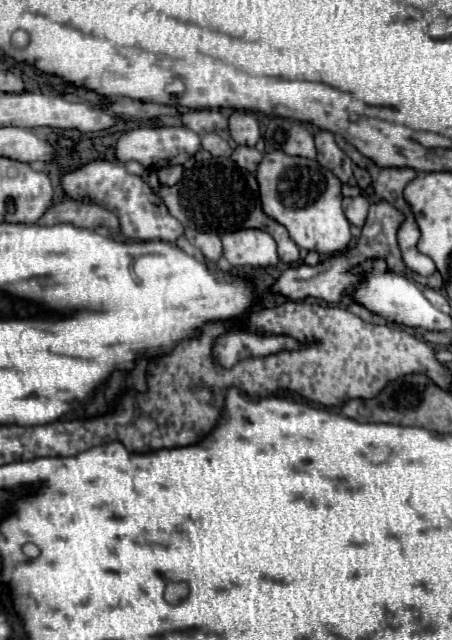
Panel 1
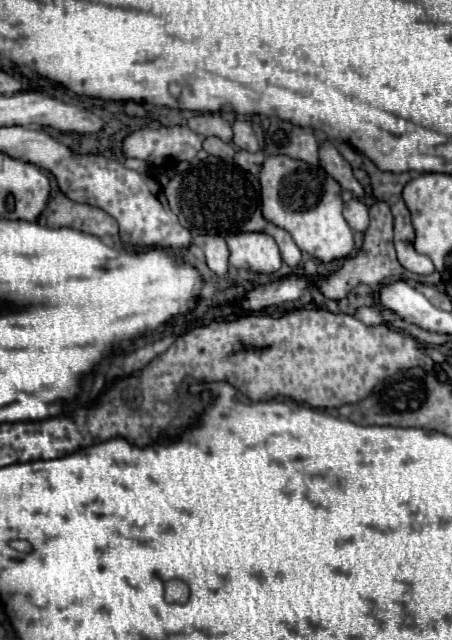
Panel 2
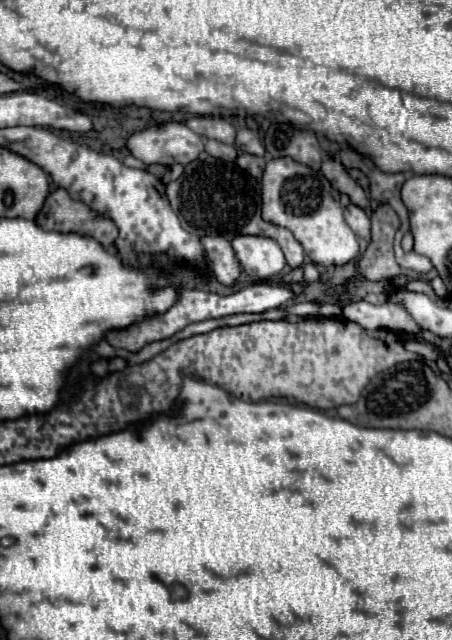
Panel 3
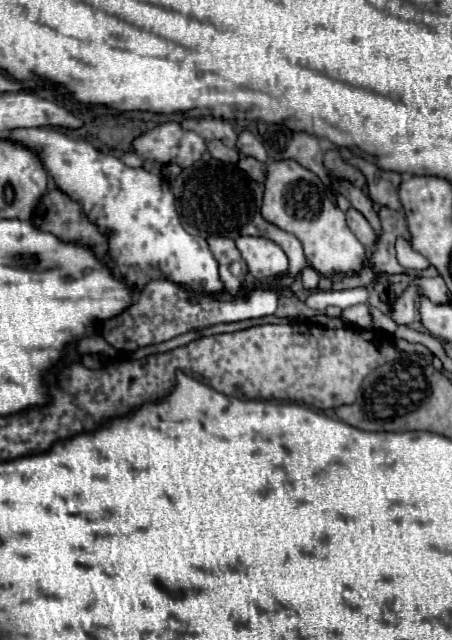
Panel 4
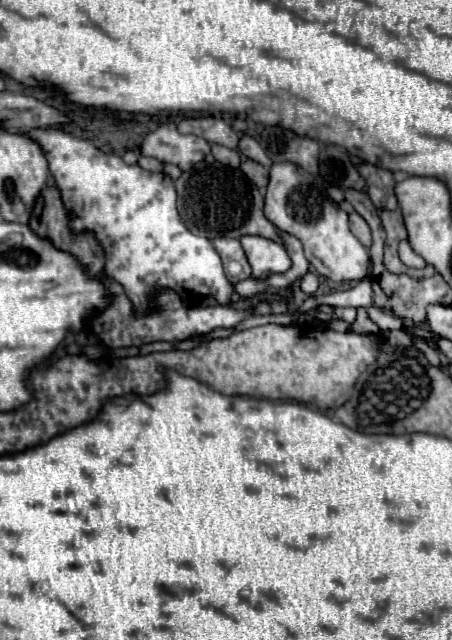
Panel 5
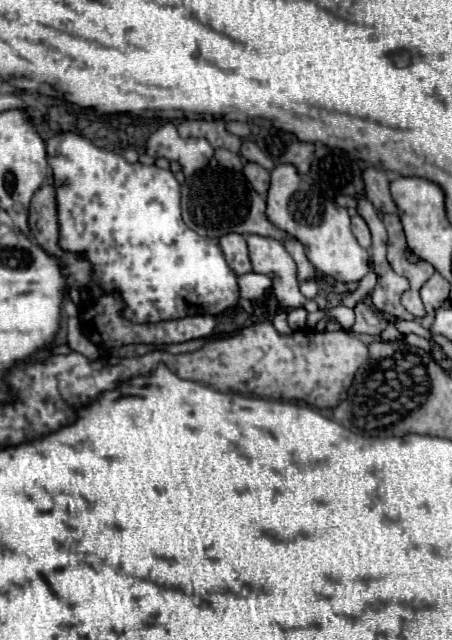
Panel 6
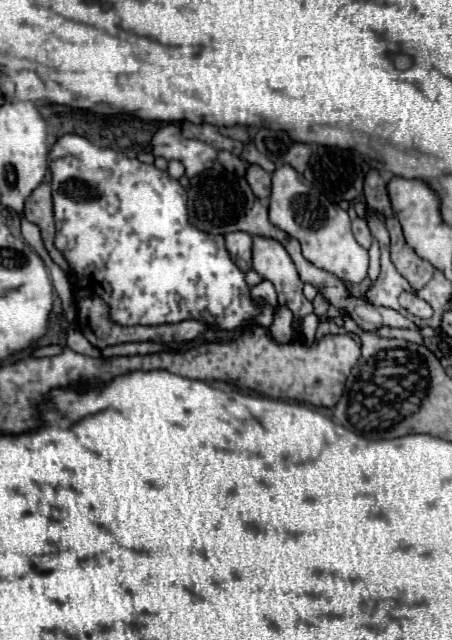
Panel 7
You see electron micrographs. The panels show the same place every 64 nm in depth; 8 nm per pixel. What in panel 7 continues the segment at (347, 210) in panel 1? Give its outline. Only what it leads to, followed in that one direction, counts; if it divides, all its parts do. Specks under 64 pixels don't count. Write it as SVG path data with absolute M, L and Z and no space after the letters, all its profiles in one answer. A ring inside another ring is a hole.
M362 218L352 220L352 232L354 232L354 238L358 240L360 246L370 248L370 244L372 244L372 236L370 236L370 230L368 230L366 220L362 220Z

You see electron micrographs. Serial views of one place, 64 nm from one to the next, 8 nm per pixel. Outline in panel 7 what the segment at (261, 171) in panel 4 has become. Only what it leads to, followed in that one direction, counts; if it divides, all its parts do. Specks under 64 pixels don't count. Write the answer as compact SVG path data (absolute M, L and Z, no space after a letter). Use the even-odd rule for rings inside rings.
M248 166L246 180L248 180L248 184L250 184L250 188L252 188L252 192L258 200L268 200L270 198L272 176L266 170L262 170L260 166Z

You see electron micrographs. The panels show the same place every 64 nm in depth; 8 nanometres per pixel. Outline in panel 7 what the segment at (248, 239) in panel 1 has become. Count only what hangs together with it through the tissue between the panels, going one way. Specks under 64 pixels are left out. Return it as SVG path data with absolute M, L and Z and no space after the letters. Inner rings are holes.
M254 236L254 246L252 246L252 260L254 260L254 270L262 276L268 278L278 292L278 304L286 306L292 310L292 342L300 342L302 340L302 330L300 330L300 322L304 320L306 314L312 312L312 302L308 302L302 294L302 286L304 282L300 280L296 266L292 264L292 258L288 256L288 252L284 250L284 246L278 240L272 238L262 238L262 236Z

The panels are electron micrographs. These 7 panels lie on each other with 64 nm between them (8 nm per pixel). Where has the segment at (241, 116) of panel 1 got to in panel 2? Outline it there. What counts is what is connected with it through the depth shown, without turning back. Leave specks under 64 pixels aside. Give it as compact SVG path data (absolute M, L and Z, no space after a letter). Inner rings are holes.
M234 122L234 138L232 138L234 146L238 150L246 150L246 152L258 152L258 140L254 136L254 130L248 122Z

